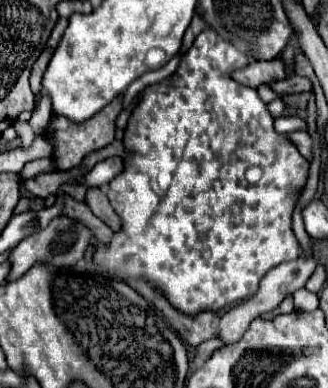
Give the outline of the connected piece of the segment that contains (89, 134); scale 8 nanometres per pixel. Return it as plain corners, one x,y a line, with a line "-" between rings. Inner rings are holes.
117,96
117,100
107,104
101,112
97,112
97,116
89,118
83,124
71,122
71,120
67,120
63,116
53,116
51,122
49,122
49,128
47,128
47,136
55,144
53,158
55,158
57,168
59,170
71,170
73,166
79,166
79,162
83,160
85,154
89,154
93,150
99,150
99,148
105,148
107,144
111,144
113,142
113,134
115,134
115,118
117,118
119,112
121,112
121,96

